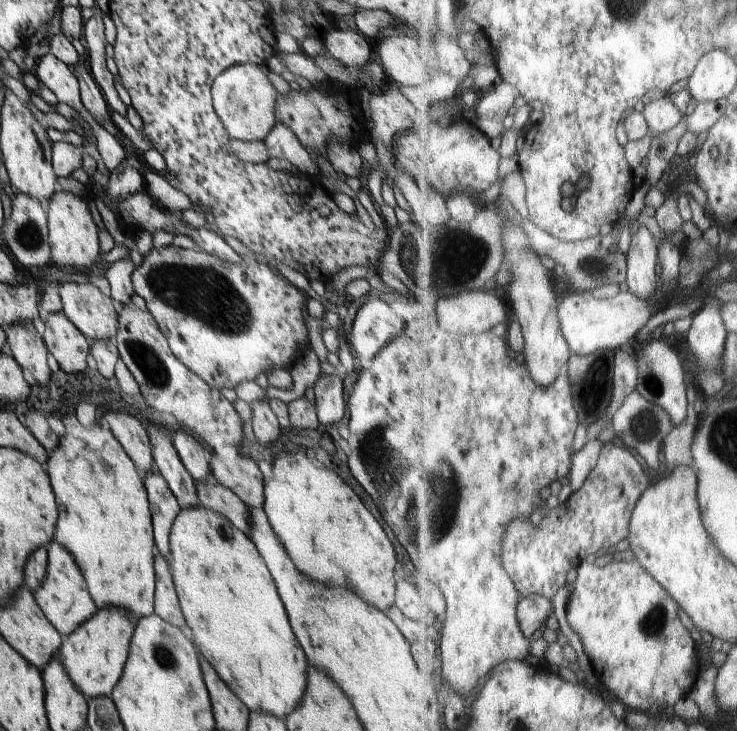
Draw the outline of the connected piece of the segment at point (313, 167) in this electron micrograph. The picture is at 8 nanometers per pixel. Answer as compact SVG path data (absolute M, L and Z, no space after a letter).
M280 122L276 123L264 142L268 148L269 158L288 160L303 175L315 178L321 175L316 161L308 154L308 150L303 148L302 142L296 138L296 134L288 126Z

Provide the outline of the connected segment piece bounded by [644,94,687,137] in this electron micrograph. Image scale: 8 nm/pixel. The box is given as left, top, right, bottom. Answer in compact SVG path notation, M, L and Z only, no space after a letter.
M666 94L661 99L651 102L645 107L645 113L650 123L650 137L662 136L674 130L680 122L687 118L683 110L676 106L670 94Z

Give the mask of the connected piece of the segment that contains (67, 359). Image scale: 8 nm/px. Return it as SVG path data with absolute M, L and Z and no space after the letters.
M62 311L51 313L46 319L43 339L64 372L86 370L91 345Z

